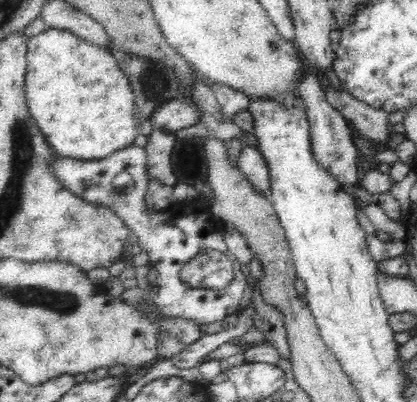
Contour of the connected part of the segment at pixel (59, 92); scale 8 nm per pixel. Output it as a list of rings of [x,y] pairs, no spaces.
[[[45,28],[28,39],[24,89],[28,110],[57,156],[76,160],[103,159],[132,145],[134,138],[140,134],[138,126],[141,119],[135,94],[116,57],[109,49],[90,44],[69,30]]]

